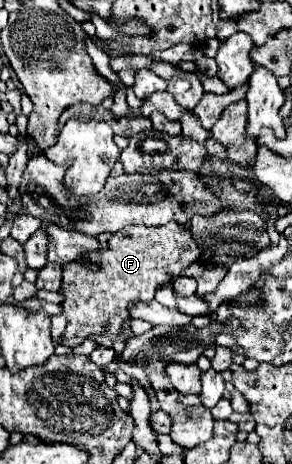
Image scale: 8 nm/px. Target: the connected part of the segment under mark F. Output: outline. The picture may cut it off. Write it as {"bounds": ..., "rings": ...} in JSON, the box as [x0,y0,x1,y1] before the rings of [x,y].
{"bounds":[62,224,200,346],"rings":[[[164,224],[158,228],[126,226],[116,232],[106,252],[92,252],[90,264],[98,264],[98,270],[82,266],[78,262],[64,266],[62,294],[66,296],[62,308],[68,316],[68,326],[62,336],[64,346],[78,346],[90,334],[106,334],[112,340],[118,336],[122,322],[128,318],[128,304],[136,300],[152,300],[160,284],[172,282],[182,268],[200,258],[198,246],[182,224]]]}

